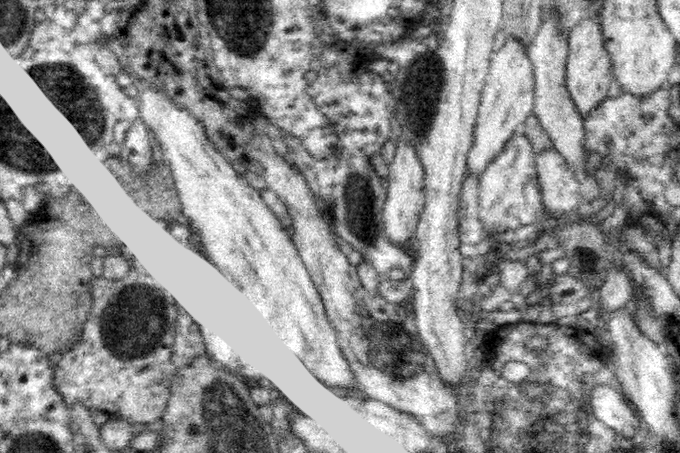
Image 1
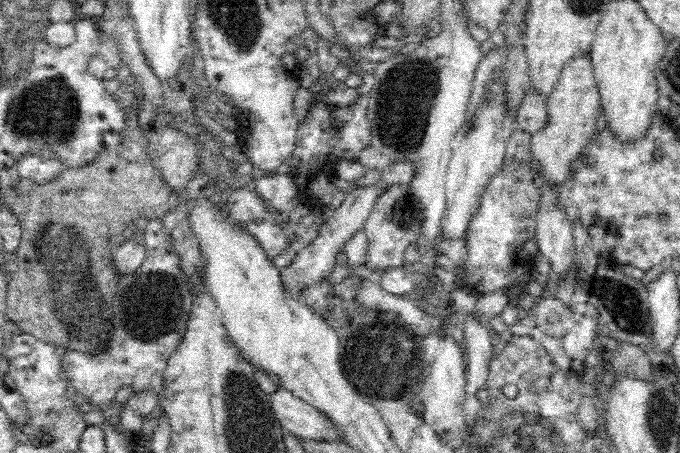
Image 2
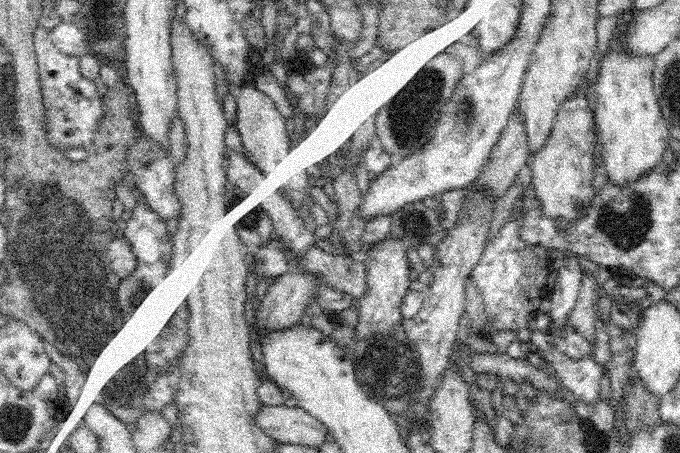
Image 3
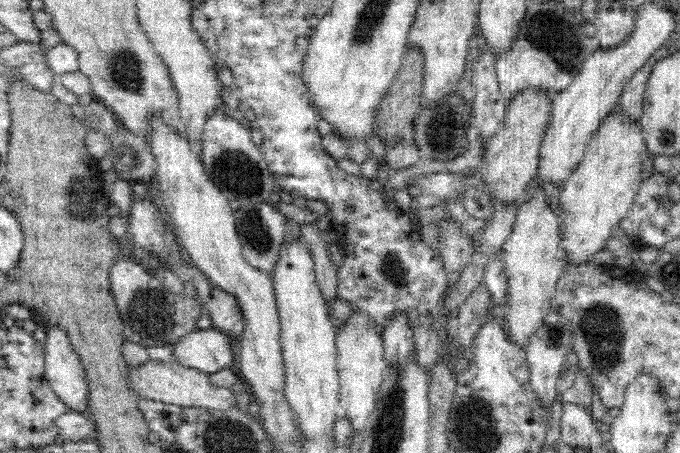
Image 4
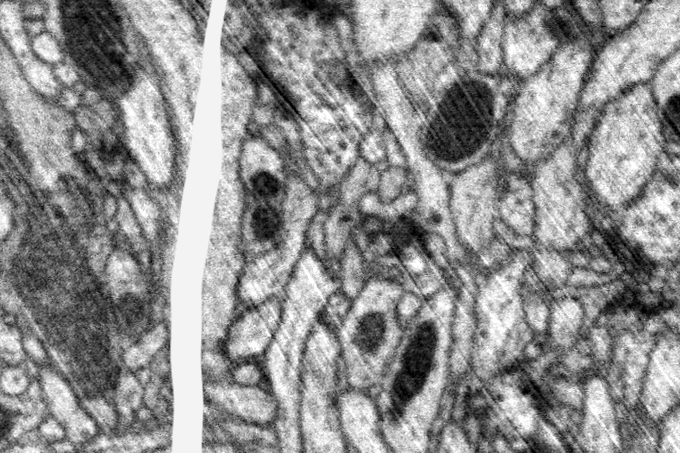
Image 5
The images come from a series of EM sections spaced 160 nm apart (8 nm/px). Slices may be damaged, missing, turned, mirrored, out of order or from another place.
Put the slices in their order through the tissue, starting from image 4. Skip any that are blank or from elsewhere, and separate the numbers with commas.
4, 5, 3, 2, 1

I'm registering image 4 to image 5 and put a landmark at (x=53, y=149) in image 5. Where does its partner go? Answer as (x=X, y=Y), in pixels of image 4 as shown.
(x=57, y=149)

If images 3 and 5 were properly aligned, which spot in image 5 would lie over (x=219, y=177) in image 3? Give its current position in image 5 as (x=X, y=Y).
(x=241, y=181)

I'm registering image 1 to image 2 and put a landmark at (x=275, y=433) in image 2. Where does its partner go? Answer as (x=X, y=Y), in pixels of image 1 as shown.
(x=264, y=443)

